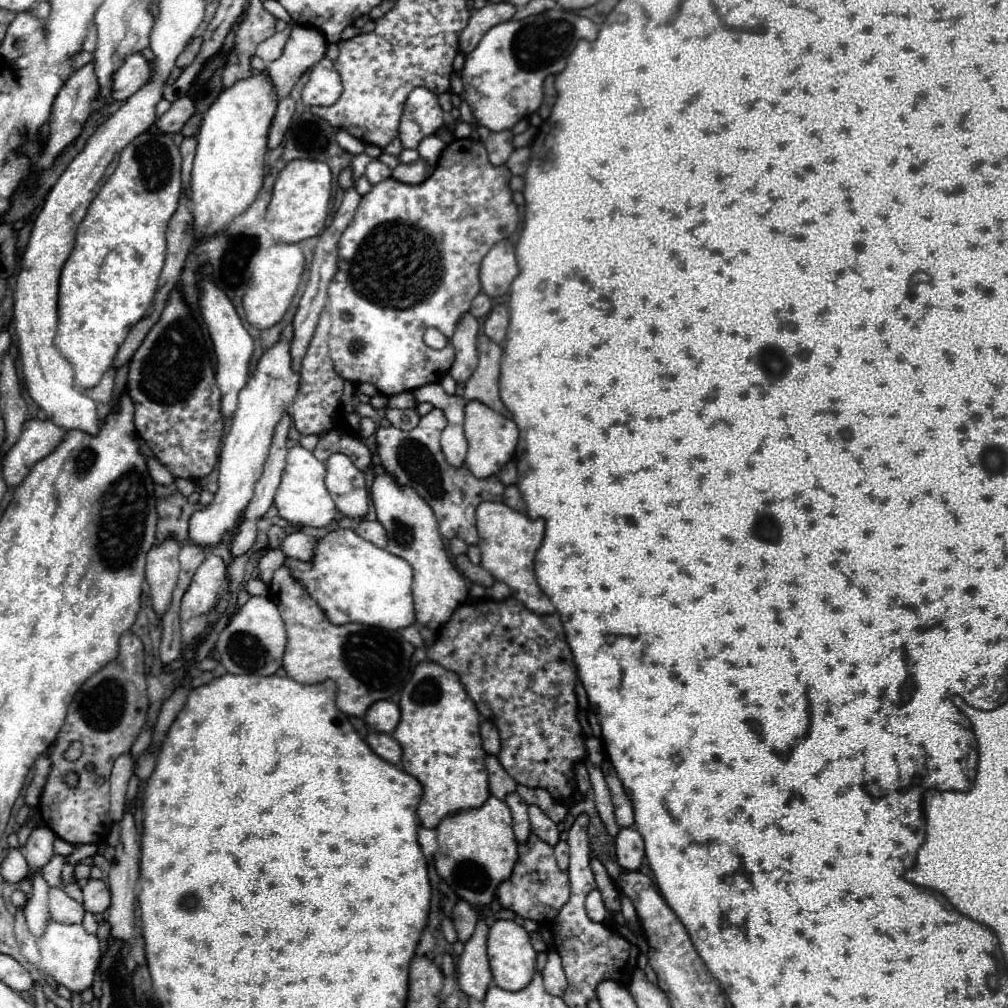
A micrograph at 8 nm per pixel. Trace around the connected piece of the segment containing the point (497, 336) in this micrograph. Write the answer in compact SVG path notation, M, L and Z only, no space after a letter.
M495 305L489 313L489 317L485 319L483 331L489 339L493 339L495 343L501 343L505 339L507 333L507 325L509 325L509 311L505 305Z

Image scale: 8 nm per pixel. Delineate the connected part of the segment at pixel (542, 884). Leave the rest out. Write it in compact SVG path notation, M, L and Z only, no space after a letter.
M531 833L527 843L519 845L519 859L511 877L497 887L497 899L505 909L515 911L523 919L531 919L539 925L549 925L569 899L569 877L557 867L553 847Z

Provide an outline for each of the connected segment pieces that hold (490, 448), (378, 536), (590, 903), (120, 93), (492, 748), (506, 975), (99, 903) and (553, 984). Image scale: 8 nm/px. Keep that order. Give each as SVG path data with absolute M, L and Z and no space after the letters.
M469 401L465 405L465 437L469 443L465 465L469 467L469 471L475 477L485 479L485 477L499 473L499 469L511 461L517 439L519 439L519 429L511 419L495 413L487 405L483 405L479 401Z
M361 519L355 533L367 541L371 541L373 545L377 547L385 547L387 545L387 535L385 535L385 529L381 527L379 521L367 521L367 519Z
M593 889L589 893L589 897L585 899L585 909L587 909L587 917L593 919L593 921L599 921L601 923L605 919L607 909L605 909L605 905L601 901L601 893L597 889Z
M141 53L129 55L113 77L111 97L115 101L129 99L137 89L141 89L141 85L149 81L149 77L151 77L151 69L147 59Z
M483 719L483 723L481 723L481 741L483 741L483 749L489 755L497 755L499 753L499 749L501 749L499 733L497 733L493 721L489 721L489 719Z
M499 919L491 925L489 937L487 937L487 955L489 955L489 963L491 963L493 983L497 987L507 989L507 991L521 991L533 979L537 953L529 941L529 933L515 921Z
M89 879L87 885L83 887L83 897L85 897L83 905L91 913L103 913L103 911L107 911L109 903L111 903L109 887L101 879Z
M549 951L549 959L547 959L547 965L543 969L543 979L545 979L545 989L551 995L563 995L563 991L567 989L565 971L563 971L561 957L557 951Z

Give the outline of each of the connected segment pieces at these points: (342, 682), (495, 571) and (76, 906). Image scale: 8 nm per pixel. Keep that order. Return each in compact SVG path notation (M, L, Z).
M283 565L273 573L271 585L269 585L269 599L277 605L277 609L281 611L281 617L287 625L287 647L285 647L285 655L283 655L283 669L287 671L287 675L299 683L323 683L325 679L331 679L337 683L337 707L347 713L347 715L355 715L355 717L363 717L369 709L369 705L373 705L375 701L381 699L393 699L403 685L409 681L411 677L411 667L409 667L409 659L413 655L413 645L407 643L399 631L385 631L385 629L377 629L377 627L369 627L369 625L361 625L361 623L347 623L347 625L333 625L323 609L317 605L317 601L313 601L313 597L309 597L309 593L305 591L305 585L301 585L301 581L297 581L291 573L289 567Z
M483 501L477 507L477 533L481 549L481 565L497 579L511 587L513 597L519 599L527 609L539 615L553 615L553 603L543 595L533 573L533 559L541 547L545 535L545 521L529 519L527 515L507 507L505 503Z
M63 887L49 889L49 911L51 911L51 919L59 923L81 923L85 915L83 905L71 899L63 891Z

